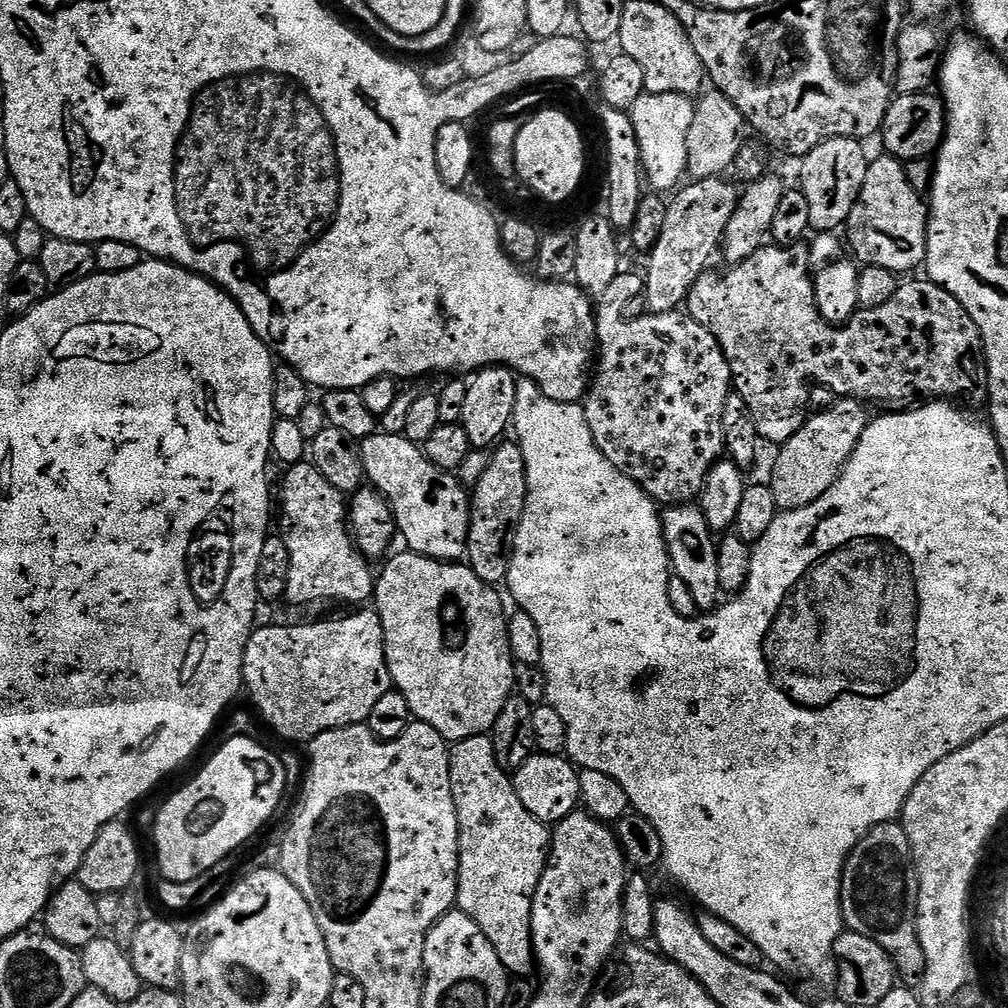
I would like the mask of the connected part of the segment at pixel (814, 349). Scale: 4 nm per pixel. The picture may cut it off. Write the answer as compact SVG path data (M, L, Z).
M807 243L791 244L789 248L779 246L759 248L754 254L750 254L750 258L746 258L741 264L731 265L727 270L729 272L724 272L721 276L716 272L712 272L713 270L705 270L696 279L694 286L688 291L686 312L687 315L694 317L699 324L706 326L706 330L710 330L710 334L714 334L718 346L722 346L722 354L732 371L732 383L735 393L743 397L746 404L750 406L750 414L758 426L761 437L767 443L769 440L773 446L784 444L803 426L806 413L809 411L812 402L812 390L814 386L831 388L837 397L840 398L851 398L861 402L873 400L876 404L896 404L892 406L903 405L900 404L903 400L912 400L915 396L924 396L920 398L947 398L949 401L963 402L965 405L987 405L988 363L986 362L986 354L984 353L982 330L978 330L978 322L974 322L974 318L970 318L970 314L966 314L966 306L962 306L962 302L958 302L958 298L954 298L954 294L950 294L932 280L921 278L921 280L912 280L909 284L901 283L897 287L894 298L890 298L890 302L882 302L882 306L878 306L877 308L860 308L845 324L837 326L828 324L822 318L822 314L816 305L814 267Z

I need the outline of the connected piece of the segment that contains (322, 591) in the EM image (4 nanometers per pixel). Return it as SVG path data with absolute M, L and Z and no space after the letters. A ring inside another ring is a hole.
M301 462L291 465L287 469L288 472L284 476L284 513L279 513L278 524L284 527L284 544L288 547L288 585L285 586L284 592L288 595L288 600L292 604L352 604L348 606L364 606L364 604L373 599L374 596L374 568L366 559L363 552L354 550L354 536L350 531L349 509L346 507L345 493L338 491L334 486L330 486L330 482L326 482L326 478L317 470L315 464L311 462Z

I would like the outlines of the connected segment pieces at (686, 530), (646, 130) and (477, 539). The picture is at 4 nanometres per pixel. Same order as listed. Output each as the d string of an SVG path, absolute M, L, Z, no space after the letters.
M671 505L661 517L662 538L666 554L670 556L677 576L686 586L695 606L700 612L715 611L722 598L719 581L717 541L705 520L704 512L697 505Z
M649 92L640 96L638 102L634 102L634 106L630 109L647 183L649 185L652 183L660 192L671 193L685 179L688 170L686 134L690 134L690 122L694 122L695 109L695 103L682 94L650 94Z
M519 443L495 445L494 451L488 457L488 465L478 478L470 492L472 502L472 517L470 518L470 534L468 535L468 551L466 560L482 578L482 582L500 586L508 579L512 547L518 534L518 526L522 522L522 514L526 506L526 458L522 458Z

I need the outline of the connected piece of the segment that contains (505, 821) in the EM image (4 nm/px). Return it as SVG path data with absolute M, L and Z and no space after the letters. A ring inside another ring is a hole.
M491 735L459 741L450 755L450 778L460 831L456 895L459 911L465 912L486 934L509 977L531 977L532 901L548 864L549 825L522 806L513 777L496 760Z

